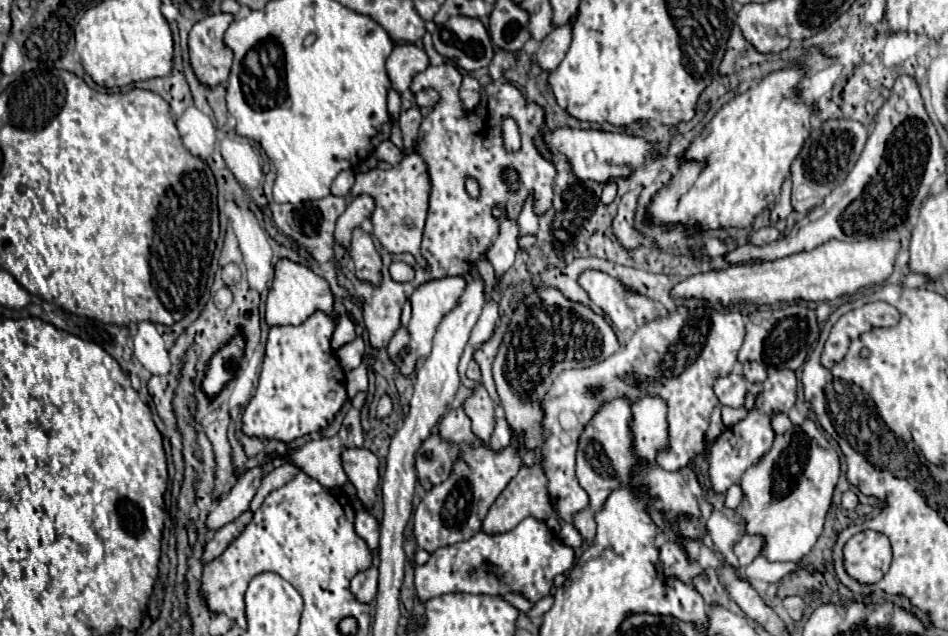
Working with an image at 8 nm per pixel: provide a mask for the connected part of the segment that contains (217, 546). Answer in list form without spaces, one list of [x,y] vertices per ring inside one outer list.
[[[248,509],[240,517],[236,517],[236,521],[230,521],[228,525],[224,525],[216,533],[212,533],[212,539],[206,543],[204,563],[210,563],[214,557],[218,557],[242,533],[242,529],[252,521],[252,515],[254,513]]]

